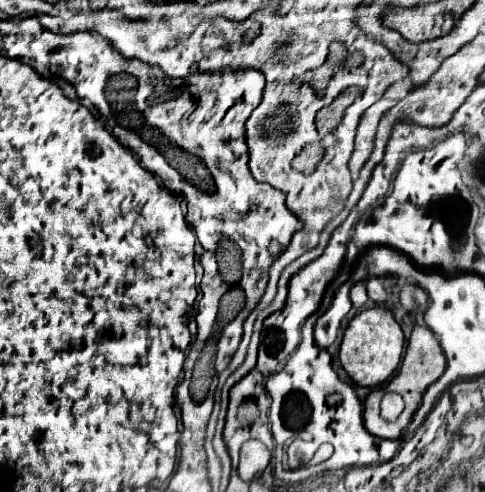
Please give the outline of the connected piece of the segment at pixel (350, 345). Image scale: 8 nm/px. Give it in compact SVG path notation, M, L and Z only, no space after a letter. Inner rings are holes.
M374 306L356 314L346 326L342 346L340 346L340 362L356 384L378 386L386 382L398 368L402 348L404 348L404 332L400 324L394 320L390 310Z

